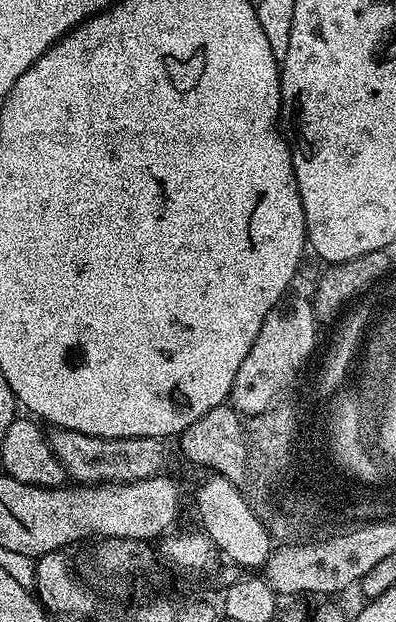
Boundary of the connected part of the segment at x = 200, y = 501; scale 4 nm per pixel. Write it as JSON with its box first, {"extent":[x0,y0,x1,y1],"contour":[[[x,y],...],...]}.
{"extent":[196,474,274,570],"contour":[[[217,474],[209,475],[208,478],[196,494],[196,506],[203,531],[213,542],[215,549],[229,559],[229,563],[240,568],[248,566],[250,568],[247,569],[250,570],[263,567],[274,548],[270,531],[255,516],[243,494],[232,482]]]}

